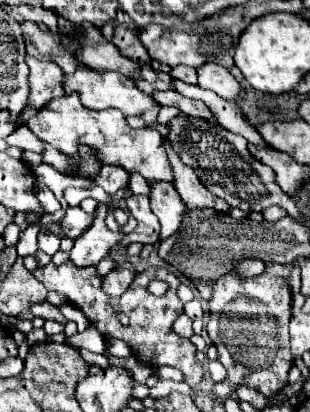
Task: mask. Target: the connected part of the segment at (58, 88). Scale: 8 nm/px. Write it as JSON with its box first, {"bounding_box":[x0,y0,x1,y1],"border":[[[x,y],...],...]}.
{"bounding_box":[25,57,63,109],"border":[[[35,57],[25,59],[29,65],[29,99],[27,107],[41,109],[47,101],[63,95],[63,71],[49,61],[39,61]]]}

